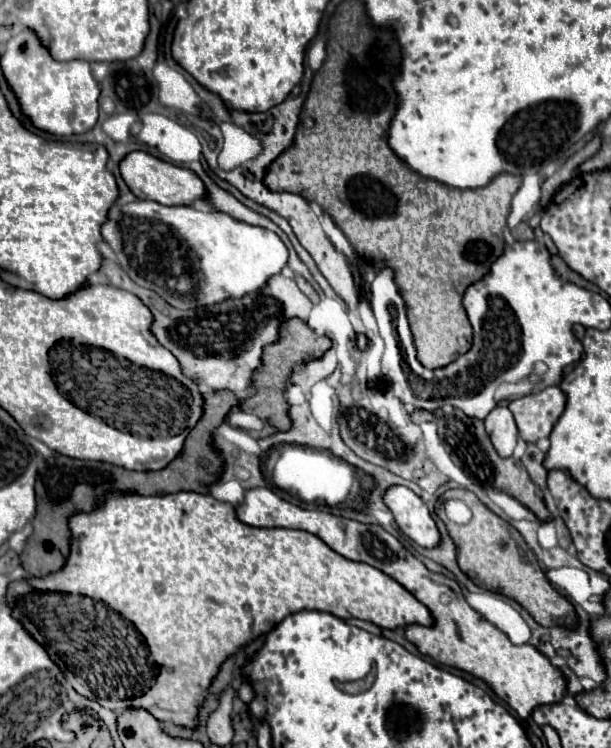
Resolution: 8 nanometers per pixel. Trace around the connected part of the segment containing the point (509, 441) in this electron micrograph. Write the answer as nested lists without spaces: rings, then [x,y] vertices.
[[[497,406],[489,412],[489,416],[485,418],[485,430],[495,446],[495,450],[499,452],[499,456],[507,458],[513,454],[513,448],[517,444],[517,426],[515,426],[515,418],[509,412],[509,408],[505,406]]]

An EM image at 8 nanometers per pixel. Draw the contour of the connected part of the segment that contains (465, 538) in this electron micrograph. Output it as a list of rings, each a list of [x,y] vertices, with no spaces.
[[[445,490],[439,498],[459,498],[463,500],[471,512],[473,518],[467,524],[455,524],[447,520],[447,516],[441,510],[441,500],[437,502],[437,516],[445,522],[447,532],[457,548],[457,564],[463,574],[467,574],[477,586],[503,594],[515,602],[519,602],[537,624],[551,626],[551,624],[575,624],[575,610],[573,604],[563,598],[543,576],[543,568],[539,566],[535,554],[525,544],[523,536],[503,518],[493,514],[473,492],[469,490]]]

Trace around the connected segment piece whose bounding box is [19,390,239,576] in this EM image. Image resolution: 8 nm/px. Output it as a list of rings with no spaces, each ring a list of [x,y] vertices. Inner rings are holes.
[[[219,390],[213,394],[203,396],[203,416],[195,424],[195,428],[185,438],[185,446],[181,454],[167,464],[163,470],[149,470],[149,472],[135,472],[125,470],[115,464],[107,462],[93,462],[93,460],[75,460],[63,454],[53,454],[53,458],[47,460],[47,468],[43,474],[39,474],[35,482],[35,496],[37,496],[37,512],[33,518],[33,534],[27,538],[27,544],[23,552],[19,554],[21,566],[31,576],[45,576],[49,572],[55,572],[63,566],[65,560],[61,556],[67,556],[69,552],[69,538],[67,532],[67,516],[73,512],[89,512],[95,508],[95,502],[103,498],[109,490],[123,490],[123,492],[137,492],[141,496],[155,496],[155,494],[171,494],[179,490],[193,490],[207,494],[209,484],[213,484],[221,472],[223,462],[217,456],[217,452],[211,448],[211,432],[215,426],[219,426],[225,420],[225,414],[239,402],[231,392]]]

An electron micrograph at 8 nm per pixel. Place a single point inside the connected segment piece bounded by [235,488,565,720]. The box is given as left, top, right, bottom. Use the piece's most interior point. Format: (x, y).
(521, 675)

